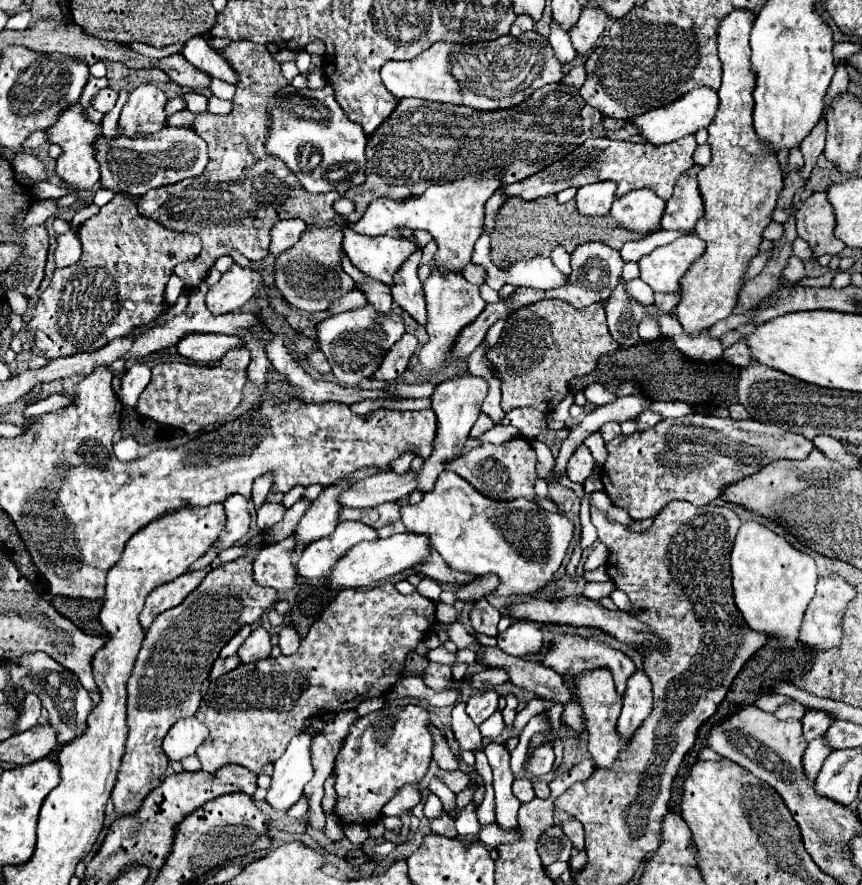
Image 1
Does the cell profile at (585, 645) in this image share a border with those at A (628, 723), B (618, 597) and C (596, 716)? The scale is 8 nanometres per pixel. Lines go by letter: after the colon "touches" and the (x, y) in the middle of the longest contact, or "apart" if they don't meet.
A: touches (627, 683)
B: apart
C: touches (611, 675)

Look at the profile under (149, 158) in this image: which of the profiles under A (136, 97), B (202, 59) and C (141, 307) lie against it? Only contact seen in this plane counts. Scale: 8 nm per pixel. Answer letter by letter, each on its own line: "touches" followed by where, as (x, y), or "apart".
A: touches (142, 135)
B: apart
C: touches (125, 193)

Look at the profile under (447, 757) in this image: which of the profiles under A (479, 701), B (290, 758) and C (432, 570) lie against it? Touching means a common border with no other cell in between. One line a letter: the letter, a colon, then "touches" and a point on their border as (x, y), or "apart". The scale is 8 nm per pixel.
A: apart
B: apart
C: apart

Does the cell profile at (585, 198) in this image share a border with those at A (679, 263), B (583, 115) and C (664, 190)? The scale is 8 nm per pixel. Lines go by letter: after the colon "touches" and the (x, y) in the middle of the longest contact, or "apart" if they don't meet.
A: apart
B: apart
C: touches (600, 181)

